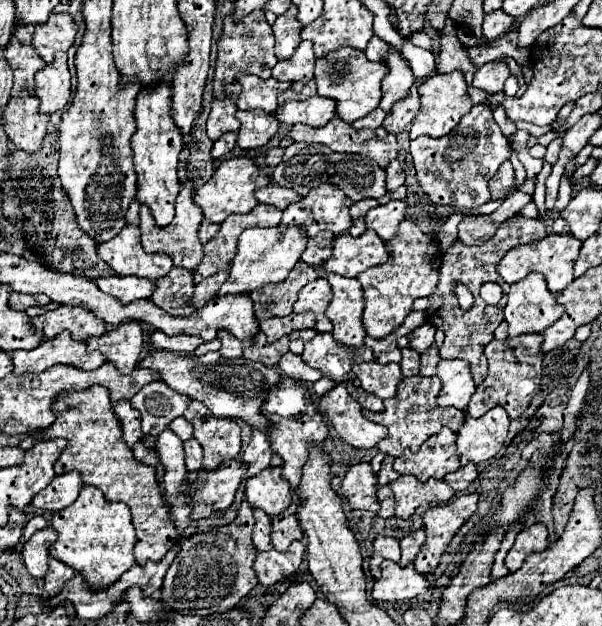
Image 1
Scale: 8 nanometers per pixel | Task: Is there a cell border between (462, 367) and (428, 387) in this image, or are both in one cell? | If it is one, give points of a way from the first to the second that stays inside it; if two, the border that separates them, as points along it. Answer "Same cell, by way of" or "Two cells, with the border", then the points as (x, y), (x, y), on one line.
Two cells, with the border (436, 375), (440, 378), (441, 381), (440, 392), (437, 398), (437, 404), (442, 407), (455, 407), (456, 409), (466, 411)

